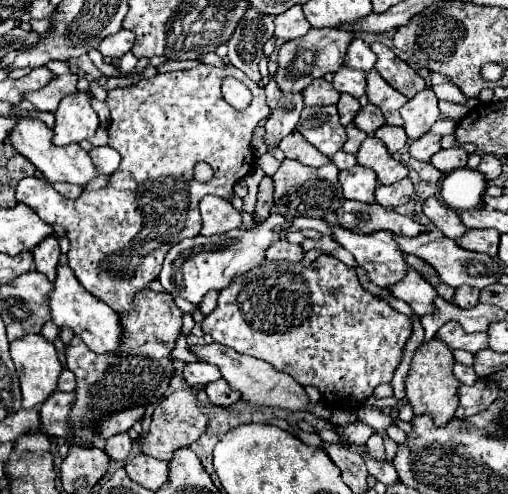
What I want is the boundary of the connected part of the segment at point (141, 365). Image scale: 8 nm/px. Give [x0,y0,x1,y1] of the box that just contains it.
[65,288,183,446]

